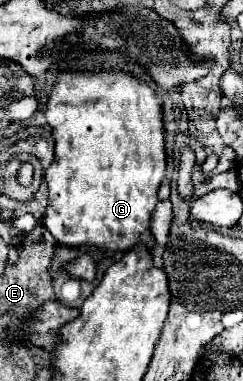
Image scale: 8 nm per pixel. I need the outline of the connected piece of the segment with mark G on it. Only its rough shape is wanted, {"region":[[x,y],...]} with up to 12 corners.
{"region":[[58,74],[44,226],[106,256],[150,232],[162,100]]}

